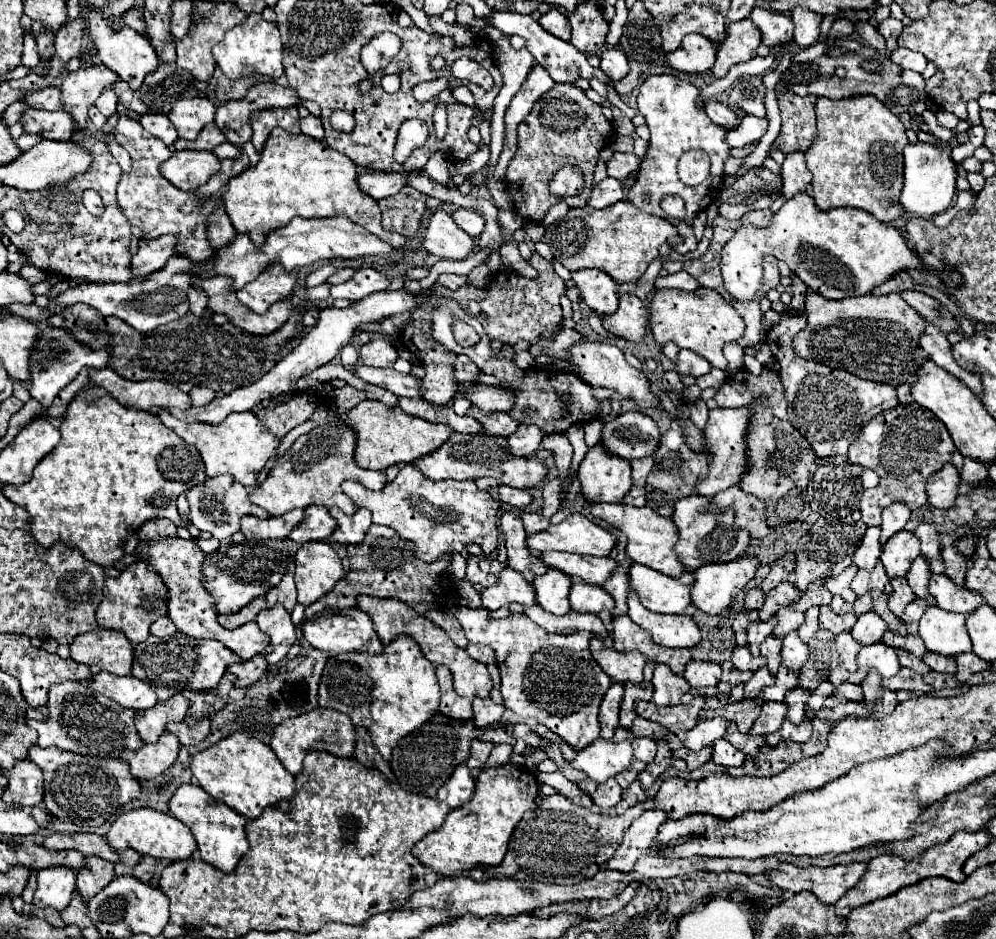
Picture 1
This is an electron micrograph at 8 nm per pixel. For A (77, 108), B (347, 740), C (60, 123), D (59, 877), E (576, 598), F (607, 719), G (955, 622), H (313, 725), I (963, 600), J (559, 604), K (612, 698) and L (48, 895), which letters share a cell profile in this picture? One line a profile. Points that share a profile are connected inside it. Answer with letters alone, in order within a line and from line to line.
A
B H
C
D L
E
F K
G
I
J

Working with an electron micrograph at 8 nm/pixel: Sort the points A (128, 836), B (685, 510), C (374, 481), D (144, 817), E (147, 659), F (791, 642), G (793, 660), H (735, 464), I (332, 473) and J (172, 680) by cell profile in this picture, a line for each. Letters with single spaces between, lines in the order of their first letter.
A D
B
C I
E J
F G
H

